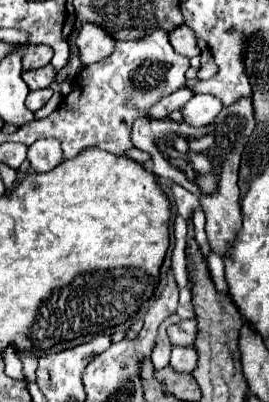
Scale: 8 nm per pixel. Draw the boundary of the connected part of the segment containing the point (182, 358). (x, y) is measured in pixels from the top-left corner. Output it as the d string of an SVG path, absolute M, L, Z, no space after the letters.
M173 346L171 366L173 366L177 372L193 374L193 370L195 370L195 366L197 366L197 352L195 352L195 348Z

